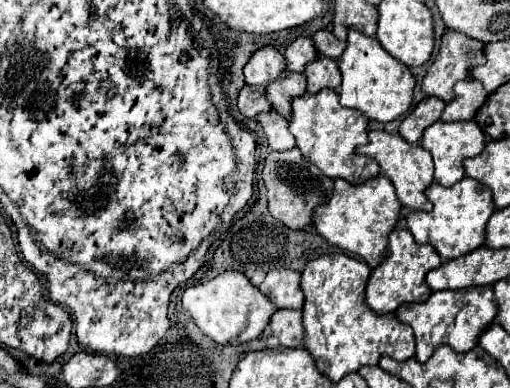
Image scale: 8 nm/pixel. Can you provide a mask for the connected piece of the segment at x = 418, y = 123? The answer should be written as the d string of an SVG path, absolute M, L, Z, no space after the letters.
M425 98L421 100L413 112L409 116L405 116L405 120L399 126L399 134L407 140L407 142L417 142L423 136L423 130L427 126L431 126L433 122L439 120L441 112L445 108L445 102L439 98Z

